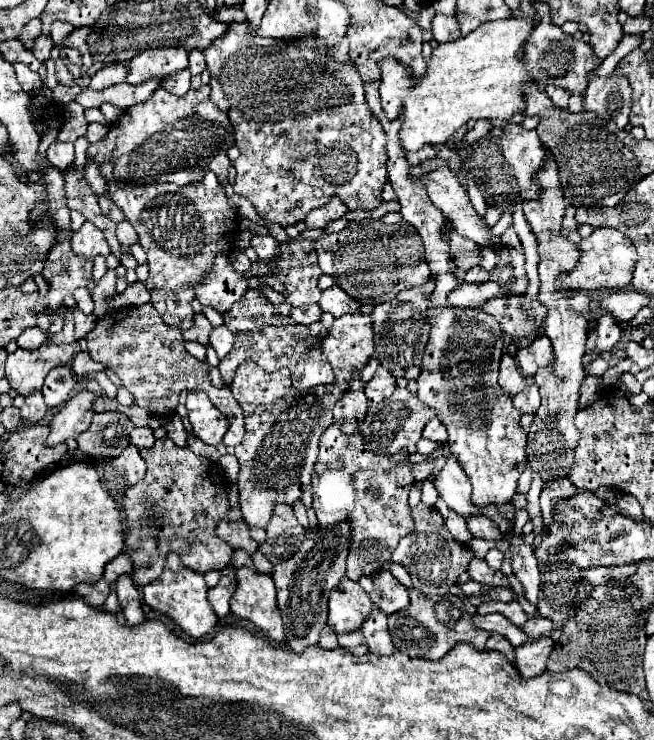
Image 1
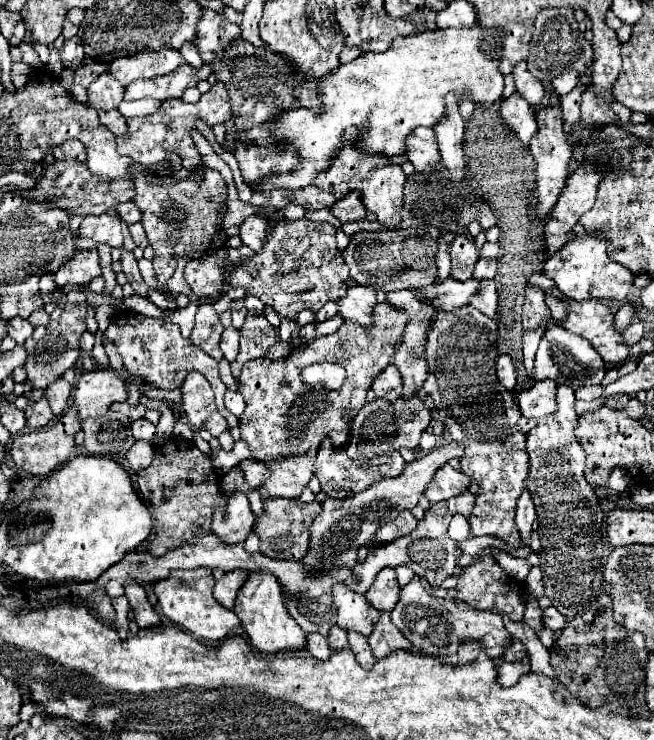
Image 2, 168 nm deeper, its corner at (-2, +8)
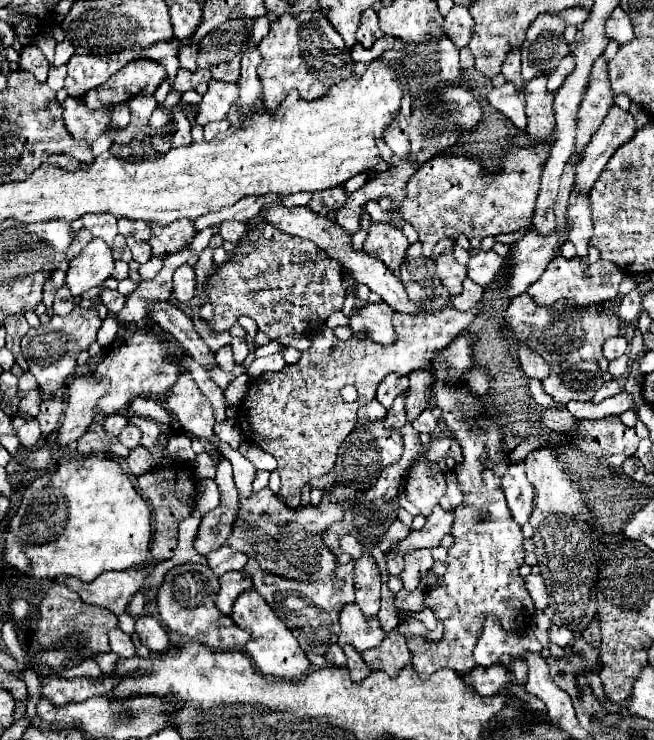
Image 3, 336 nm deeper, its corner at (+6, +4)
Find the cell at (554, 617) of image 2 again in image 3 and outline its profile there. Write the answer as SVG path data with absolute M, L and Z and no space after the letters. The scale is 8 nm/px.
M553 624L553 626L549 628L549 640L555 642L555 644L559 644L561 648L567 648L567 646L571 646L571 642L573 642L573 634L571 634L569 628Z

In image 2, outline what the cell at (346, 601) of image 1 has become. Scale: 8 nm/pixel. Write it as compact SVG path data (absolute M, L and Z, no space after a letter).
M337 584L333 588L333 600L337 606L337 626L343 630L355 630L365 636L373 632L379 620L379 612L367 604L363 594L351 592L347 586Z

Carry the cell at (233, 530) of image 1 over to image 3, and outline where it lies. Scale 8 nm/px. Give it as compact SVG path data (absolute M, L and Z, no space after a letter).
M225 458L219 460L215 480L221 492L221 504L203 516L197 532L197 540L195 540L195 550L203 556L227 544L231 536L231 524L235 522L235 516L239 510L239 494L233 482L229 460Z

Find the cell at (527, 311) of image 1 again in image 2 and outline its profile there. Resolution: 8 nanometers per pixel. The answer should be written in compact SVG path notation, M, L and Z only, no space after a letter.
M481 280L479 292L469 300L469 306L487 314L489 318L497 316L497 286L493 280Z

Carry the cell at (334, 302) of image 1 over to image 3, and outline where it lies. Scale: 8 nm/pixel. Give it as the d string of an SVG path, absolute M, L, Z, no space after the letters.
M369 302L363 308L353 308L353 314L349 316L349 326L353 332L367 332L369 340L375 340L379 344L391 344L395 340L391 312L393 310L383 302Z

